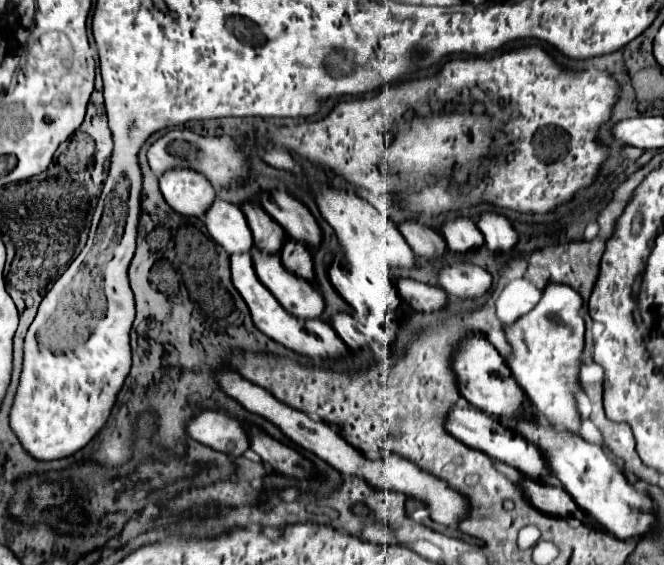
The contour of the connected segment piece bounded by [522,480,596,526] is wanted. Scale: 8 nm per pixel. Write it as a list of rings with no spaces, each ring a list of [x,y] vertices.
[[[526,480],[522,484],[522,490],[526,492],[528,500],[538,510],[542,510],[546,514],[552,514],[552,516],[564,516],[564,514],[572,516],[574,514],[574,518],[578,518],[582,524],[588,524],[588,526],[596,524],[582,508],[578,508],[578,504],[572,500],[572,496],[562,488],[546,486],[546,484],[540,484],[534,480]]]

